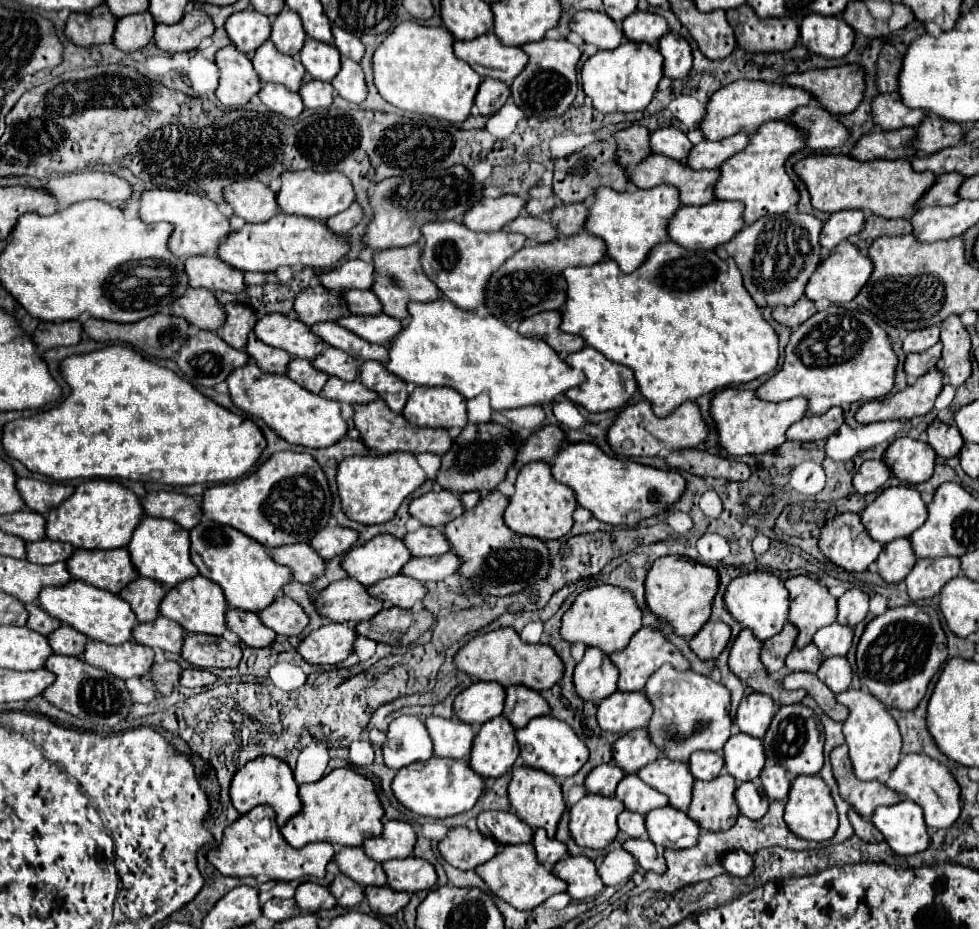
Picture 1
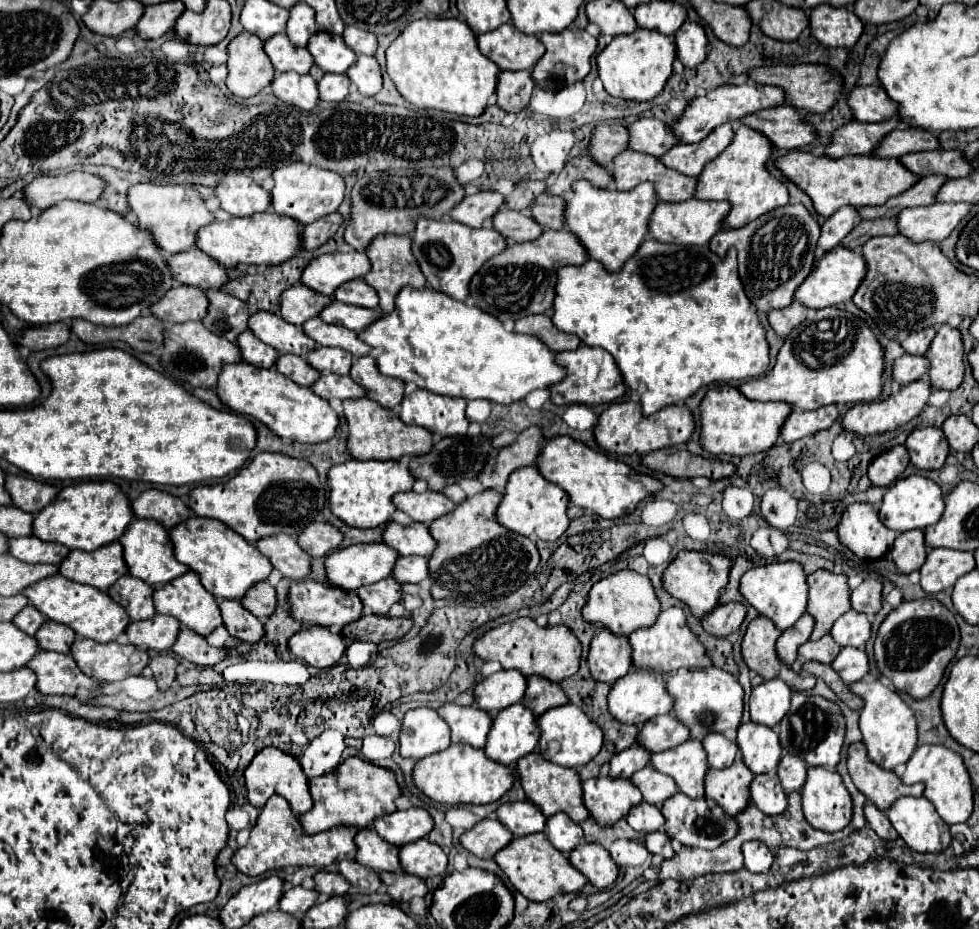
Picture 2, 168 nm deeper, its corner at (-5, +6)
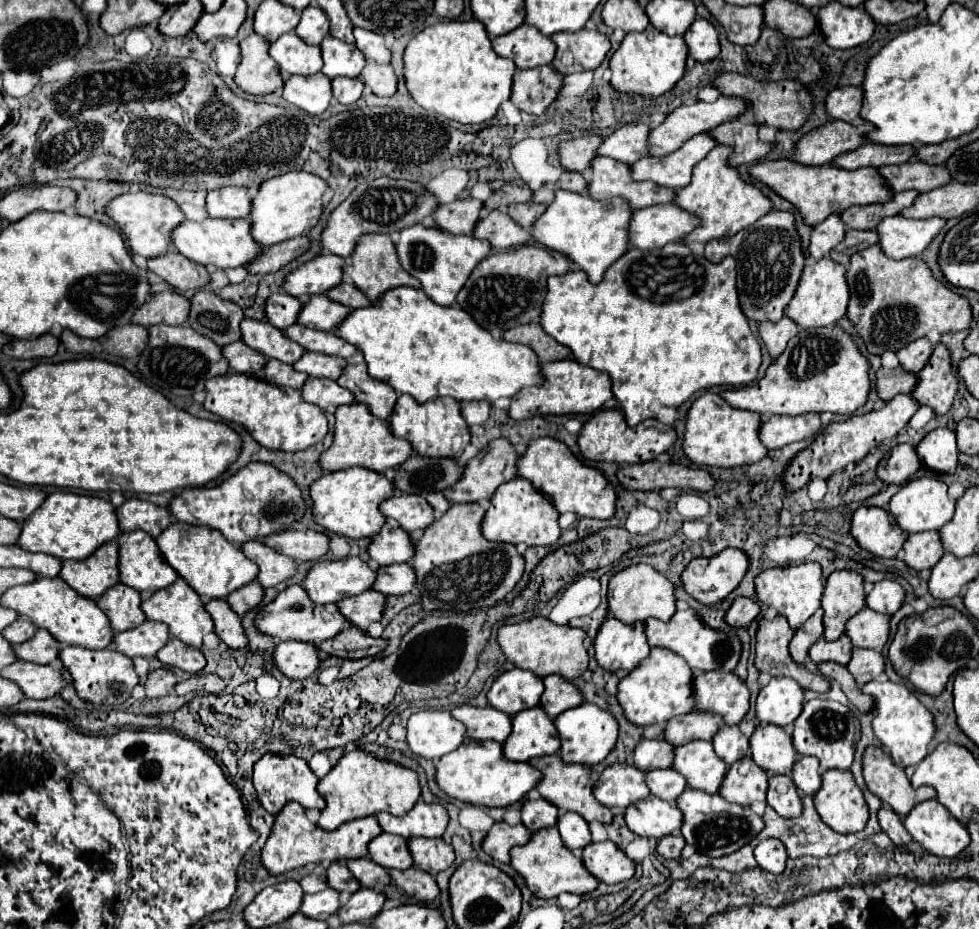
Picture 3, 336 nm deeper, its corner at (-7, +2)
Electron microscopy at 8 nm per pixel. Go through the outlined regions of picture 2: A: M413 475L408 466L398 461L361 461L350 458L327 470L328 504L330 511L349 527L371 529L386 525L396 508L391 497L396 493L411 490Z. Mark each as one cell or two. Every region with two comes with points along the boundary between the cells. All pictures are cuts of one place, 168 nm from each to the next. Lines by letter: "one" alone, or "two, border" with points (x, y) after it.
A: one

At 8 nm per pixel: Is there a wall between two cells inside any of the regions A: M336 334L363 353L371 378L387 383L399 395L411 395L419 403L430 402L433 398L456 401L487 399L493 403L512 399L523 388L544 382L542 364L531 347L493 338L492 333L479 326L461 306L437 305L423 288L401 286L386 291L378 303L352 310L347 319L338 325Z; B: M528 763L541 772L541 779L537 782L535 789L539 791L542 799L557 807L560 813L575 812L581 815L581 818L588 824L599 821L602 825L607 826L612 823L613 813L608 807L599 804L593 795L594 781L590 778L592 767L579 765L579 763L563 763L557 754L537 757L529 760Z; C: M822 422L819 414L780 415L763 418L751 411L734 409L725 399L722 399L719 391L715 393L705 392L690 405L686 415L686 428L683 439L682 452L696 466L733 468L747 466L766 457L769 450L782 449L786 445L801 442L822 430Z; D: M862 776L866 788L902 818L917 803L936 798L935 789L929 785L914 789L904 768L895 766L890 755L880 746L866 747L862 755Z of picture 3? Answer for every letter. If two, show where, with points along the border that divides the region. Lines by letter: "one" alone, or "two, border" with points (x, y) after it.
A: one
B: one
C: two, border (763, 418), (759, 424), (758, 437), (759, 441), (769, 449)
D: one

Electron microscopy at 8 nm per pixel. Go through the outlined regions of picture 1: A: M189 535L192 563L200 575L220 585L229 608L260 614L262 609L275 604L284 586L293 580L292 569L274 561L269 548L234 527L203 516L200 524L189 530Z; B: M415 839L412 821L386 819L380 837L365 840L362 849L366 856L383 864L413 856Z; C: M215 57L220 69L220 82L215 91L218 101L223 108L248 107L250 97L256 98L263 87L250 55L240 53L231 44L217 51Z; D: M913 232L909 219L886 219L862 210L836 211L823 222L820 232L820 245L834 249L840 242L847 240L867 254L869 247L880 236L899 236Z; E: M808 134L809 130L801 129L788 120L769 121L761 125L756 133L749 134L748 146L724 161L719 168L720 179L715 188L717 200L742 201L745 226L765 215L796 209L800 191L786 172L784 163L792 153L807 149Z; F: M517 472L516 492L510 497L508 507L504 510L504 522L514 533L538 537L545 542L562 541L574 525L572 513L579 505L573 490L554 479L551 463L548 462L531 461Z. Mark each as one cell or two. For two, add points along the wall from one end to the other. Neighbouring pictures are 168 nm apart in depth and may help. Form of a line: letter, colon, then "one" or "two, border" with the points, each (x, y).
A: one
B: one
C: one
D: two, border (866, 213), (865, 222), (861, 229), (846, 239)
E: one
F: one

